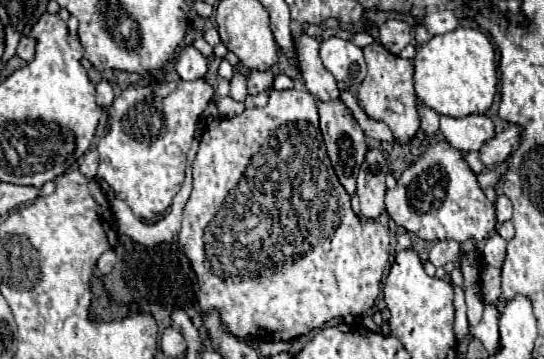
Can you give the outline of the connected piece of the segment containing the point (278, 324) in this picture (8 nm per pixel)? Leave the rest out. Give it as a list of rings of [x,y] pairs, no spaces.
[[[270,90],[264,108],[246,108],[240,116],[216,118],[200,138],[192,170],[194,188],[182,212],[178,244],[184,246],[198,276],[202,310],[218,312],[226,332],[244,340],[294,340],[334,318],[362,316],[374,306],[390,254],[388,228],[352,212],[350,196],[330,166],[318,126],[316,98],[310,92]]]

